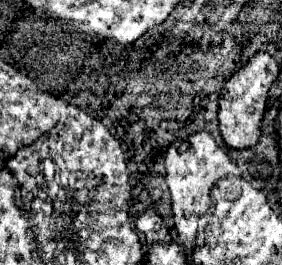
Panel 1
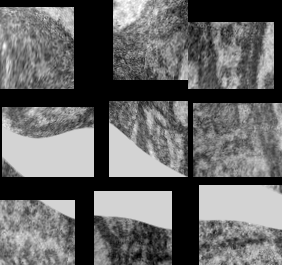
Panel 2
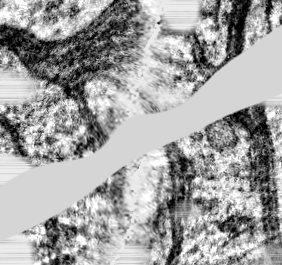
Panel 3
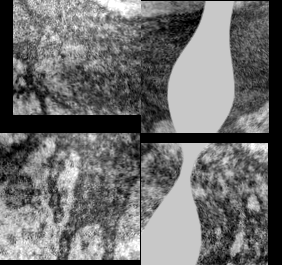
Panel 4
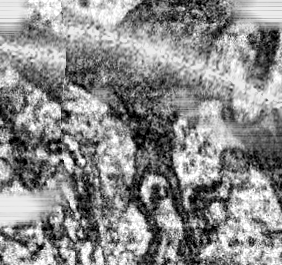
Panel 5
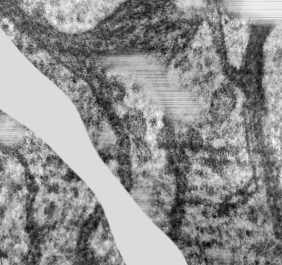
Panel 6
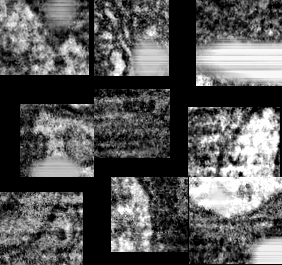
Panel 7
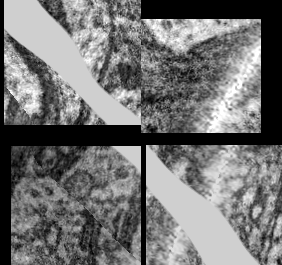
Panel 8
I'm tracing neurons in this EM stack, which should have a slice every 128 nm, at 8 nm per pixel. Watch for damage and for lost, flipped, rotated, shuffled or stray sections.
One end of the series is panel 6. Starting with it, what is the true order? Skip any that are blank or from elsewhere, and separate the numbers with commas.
6, 3, 2, 8, 5, 1, 4, 7

